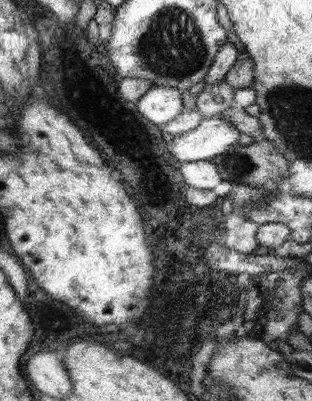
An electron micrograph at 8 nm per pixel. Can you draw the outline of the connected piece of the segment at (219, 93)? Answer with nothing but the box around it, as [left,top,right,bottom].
[195,80,235,118]

